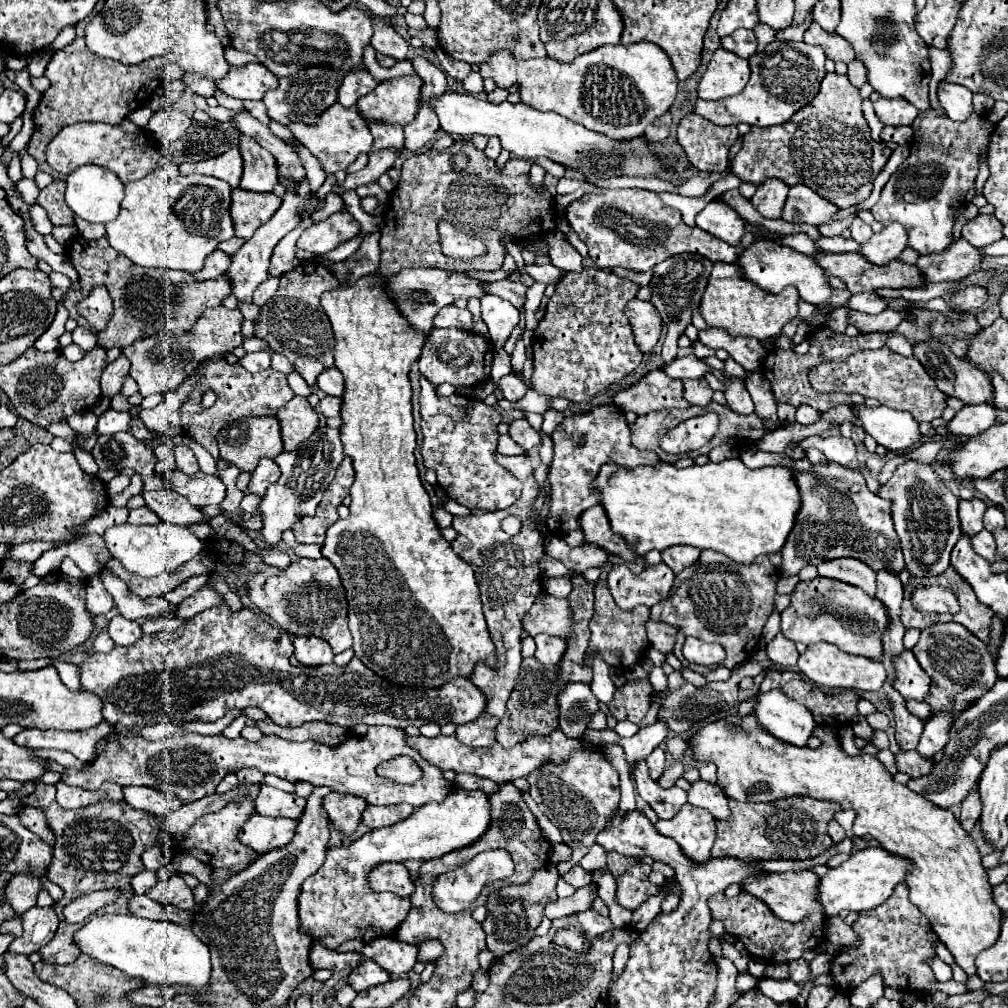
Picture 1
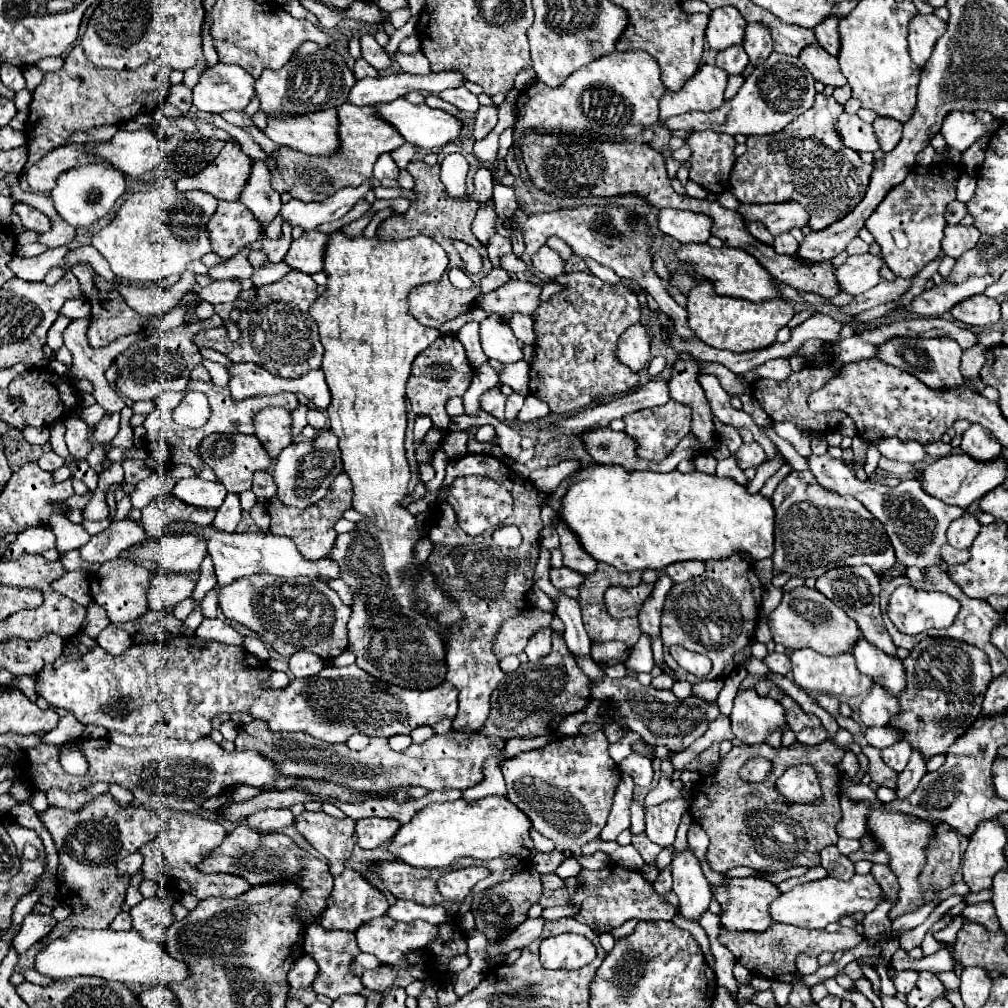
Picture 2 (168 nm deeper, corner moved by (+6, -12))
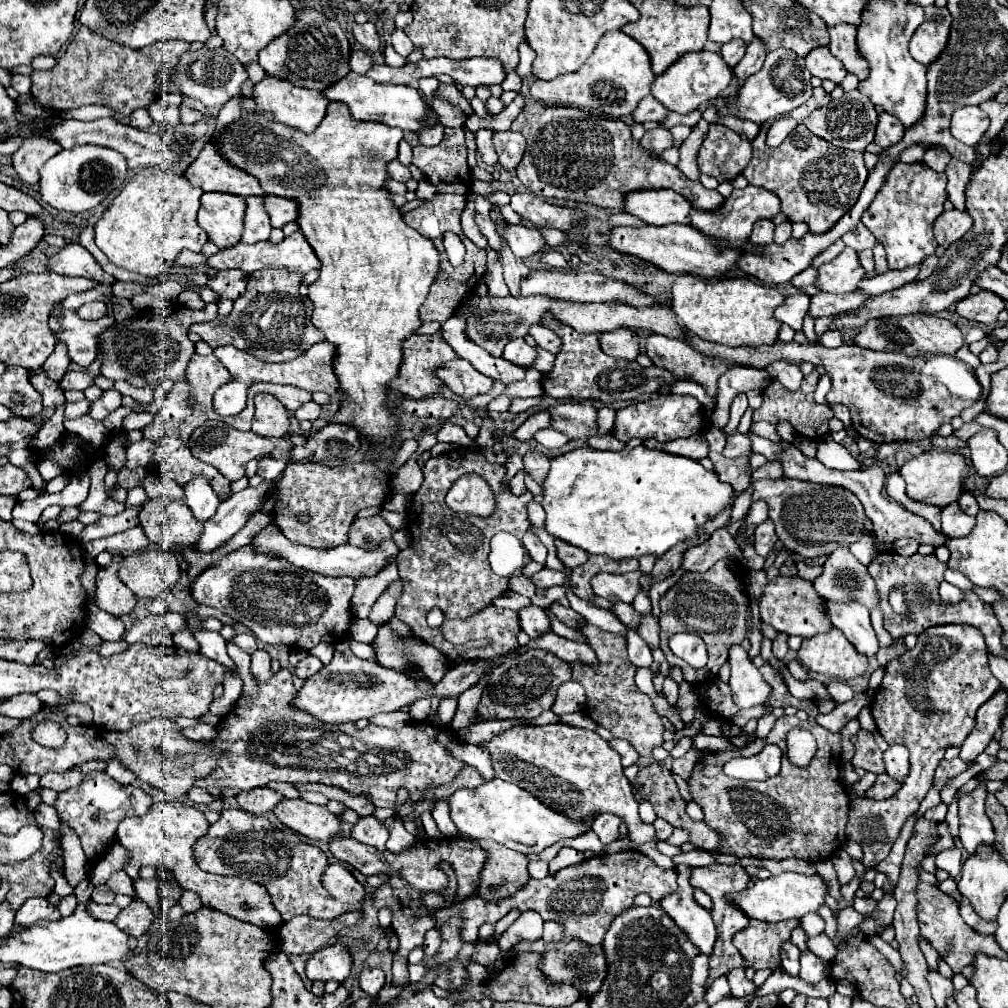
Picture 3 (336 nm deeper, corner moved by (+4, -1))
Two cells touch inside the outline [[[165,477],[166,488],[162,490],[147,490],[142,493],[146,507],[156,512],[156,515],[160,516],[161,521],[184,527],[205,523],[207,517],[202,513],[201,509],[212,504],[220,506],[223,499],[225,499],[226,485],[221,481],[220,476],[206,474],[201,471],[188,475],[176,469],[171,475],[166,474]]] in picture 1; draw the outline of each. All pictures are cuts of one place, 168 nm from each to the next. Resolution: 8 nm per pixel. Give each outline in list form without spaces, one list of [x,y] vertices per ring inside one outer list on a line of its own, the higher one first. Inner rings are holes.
[[[176,469],[165,477],[168,490],[185,496],[196,508],[203,509],[212,504],[220,506],[225,499],[226,485],[221,481],[220,476],[201,471],[188,475]]]
[[[167,487],[162,490],[147,490],[142,495],[146,507],[156,512],[161,521],[184,527],[207,521],[200,508],[196,508],[185,496],[168,490]]]

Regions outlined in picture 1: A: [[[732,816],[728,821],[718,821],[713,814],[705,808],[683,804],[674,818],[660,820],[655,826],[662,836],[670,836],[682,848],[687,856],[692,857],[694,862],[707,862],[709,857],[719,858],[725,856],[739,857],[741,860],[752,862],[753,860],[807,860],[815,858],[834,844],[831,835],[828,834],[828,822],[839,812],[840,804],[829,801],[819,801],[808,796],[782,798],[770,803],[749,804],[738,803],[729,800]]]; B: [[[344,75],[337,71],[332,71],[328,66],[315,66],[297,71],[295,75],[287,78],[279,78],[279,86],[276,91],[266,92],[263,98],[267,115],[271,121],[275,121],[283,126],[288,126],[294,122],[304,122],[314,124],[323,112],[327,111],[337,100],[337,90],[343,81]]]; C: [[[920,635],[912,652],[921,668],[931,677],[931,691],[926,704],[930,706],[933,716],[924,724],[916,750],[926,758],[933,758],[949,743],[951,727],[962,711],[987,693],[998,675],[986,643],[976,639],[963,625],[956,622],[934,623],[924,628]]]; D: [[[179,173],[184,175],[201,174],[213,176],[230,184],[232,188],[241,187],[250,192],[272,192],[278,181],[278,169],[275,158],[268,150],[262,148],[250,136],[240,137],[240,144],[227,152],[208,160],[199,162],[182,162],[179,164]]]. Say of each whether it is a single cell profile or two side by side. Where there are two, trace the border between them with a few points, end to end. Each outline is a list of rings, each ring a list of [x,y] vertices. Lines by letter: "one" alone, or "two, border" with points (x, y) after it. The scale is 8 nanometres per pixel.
A: two, border (717, 820), (715, 837), (709, 850), (710, 856)
B: one
C: two, border (961, 711), (951, 708), (937, 711), (933, 714)
D: two, border (238, 147), (237, 149), (242, 159), (240, 186)

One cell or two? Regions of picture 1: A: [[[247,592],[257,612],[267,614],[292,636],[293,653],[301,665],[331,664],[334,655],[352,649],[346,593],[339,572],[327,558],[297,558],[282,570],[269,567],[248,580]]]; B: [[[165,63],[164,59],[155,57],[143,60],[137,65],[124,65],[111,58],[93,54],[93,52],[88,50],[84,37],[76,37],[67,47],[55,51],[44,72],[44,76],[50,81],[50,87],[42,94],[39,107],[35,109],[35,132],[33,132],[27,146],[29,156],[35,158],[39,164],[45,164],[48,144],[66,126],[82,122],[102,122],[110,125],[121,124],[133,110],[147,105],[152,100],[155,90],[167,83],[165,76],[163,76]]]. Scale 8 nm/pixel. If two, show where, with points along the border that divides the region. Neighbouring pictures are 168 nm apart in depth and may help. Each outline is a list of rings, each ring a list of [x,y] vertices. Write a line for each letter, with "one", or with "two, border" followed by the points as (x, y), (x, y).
A: two, border (292, 637), (294, 635), (311, 634), (322, 637), (334, 654)
B: one

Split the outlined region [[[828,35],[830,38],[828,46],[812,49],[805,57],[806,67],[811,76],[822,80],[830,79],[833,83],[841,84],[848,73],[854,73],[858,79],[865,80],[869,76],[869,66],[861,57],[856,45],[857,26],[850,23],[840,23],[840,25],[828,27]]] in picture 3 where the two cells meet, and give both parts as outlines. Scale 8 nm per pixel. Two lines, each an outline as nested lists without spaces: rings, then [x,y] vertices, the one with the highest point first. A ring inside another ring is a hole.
[[[840,23],[828,27],[830,38],[828,48],[837,57],[848,73],[854,73],[860,80],[869,76],[869,66],[861,57],[856,45],[857,26],[850,23]]]
[[[828,46],[812,49],[806,55],[805,63],[811,76],[818,77],[822,80],[830,79],[830,81],[836,84],[841,84],[841,81],[848,75],[843,63],[832,55]]]

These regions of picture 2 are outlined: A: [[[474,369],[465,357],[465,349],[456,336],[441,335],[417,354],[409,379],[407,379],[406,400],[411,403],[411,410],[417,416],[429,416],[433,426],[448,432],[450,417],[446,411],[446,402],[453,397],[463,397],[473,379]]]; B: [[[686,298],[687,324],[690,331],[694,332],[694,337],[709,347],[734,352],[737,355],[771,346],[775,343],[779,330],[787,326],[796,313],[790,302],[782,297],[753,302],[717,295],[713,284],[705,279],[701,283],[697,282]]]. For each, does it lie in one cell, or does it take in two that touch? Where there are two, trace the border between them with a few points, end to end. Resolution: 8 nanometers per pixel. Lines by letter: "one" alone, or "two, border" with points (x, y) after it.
A: one
B: one

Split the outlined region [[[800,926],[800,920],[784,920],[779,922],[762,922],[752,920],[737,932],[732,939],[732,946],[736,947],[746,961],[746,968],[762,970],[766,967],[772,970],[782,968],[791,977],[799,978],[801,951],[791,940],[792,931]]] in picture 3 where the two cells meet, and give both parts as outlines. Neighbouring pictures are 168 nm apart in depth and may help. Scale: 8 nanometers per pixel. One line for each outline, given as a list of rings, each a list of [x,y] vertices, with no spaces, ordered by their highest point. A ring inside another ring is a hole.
[[[752,920],[737,932],[732,939],[732,946],[736,947],[746,961],[746,968],[762,970],[766,967],[772,970],[780,968],[780,950],[786,941],[791,940],[792,931],[800,926],[800,920],[784,920],[779,922],[762,922]]]
[[[790,940],[786,941],[780,950],[780,968],[791,977],[799,978],[801,951]]]

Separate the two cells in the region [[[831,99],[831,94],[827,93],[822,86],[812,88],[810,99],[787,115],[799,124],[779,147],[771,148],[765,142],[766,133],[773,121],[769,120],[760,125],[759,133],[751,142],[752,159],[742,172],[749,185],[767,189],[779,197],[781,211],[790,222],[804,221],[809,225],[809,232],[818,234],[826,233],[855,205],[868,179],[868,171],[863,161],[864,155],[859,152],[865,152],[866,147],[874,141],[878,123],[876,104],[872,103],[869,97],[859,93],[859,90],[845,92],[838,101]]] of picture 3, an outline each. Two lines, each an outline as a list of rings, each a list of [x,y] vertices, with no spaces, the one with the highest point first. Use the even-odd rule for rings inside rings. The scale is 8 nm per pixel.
[[[822,86],[812,88],[810,99],[787,115],[799,124],[779,147],[771,148],[765,142],[766,133],[773,121],[769,120],[760,125],[759,133],[751,142],[752,159],[742,172],[749,185],[767,189],[779,197],[781,211],[790,222],[804,221],[809,225],[809,232],[818,234],[826,233],[837,220],[851,210],[868,179],[863,153],[836,148],[809,132],[804,124],[805,118],[812,111],[824,107],[831,99],[831,94]]]
[[[859,90],[845,92],[838,101],[831,100],[830,103],[820,109],[812,111],[804,120],[809,132],[821,137],[828,144],[833,144],[836,148],[851,151],[865,152],[866,147],[874,141],[878,114],[874,103],[859,93]]]

